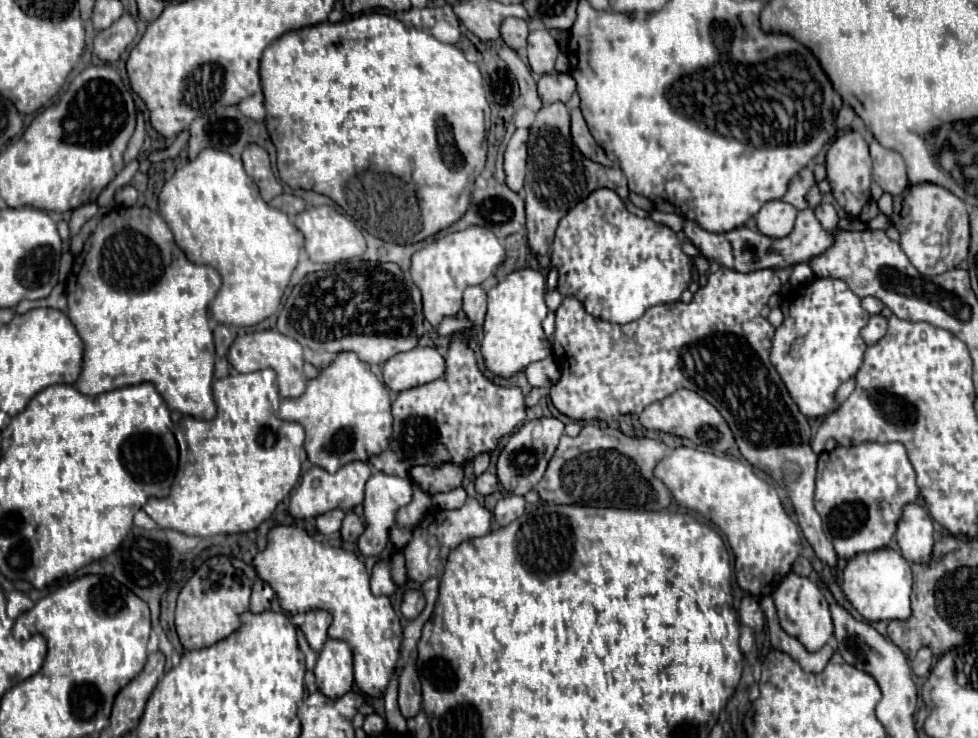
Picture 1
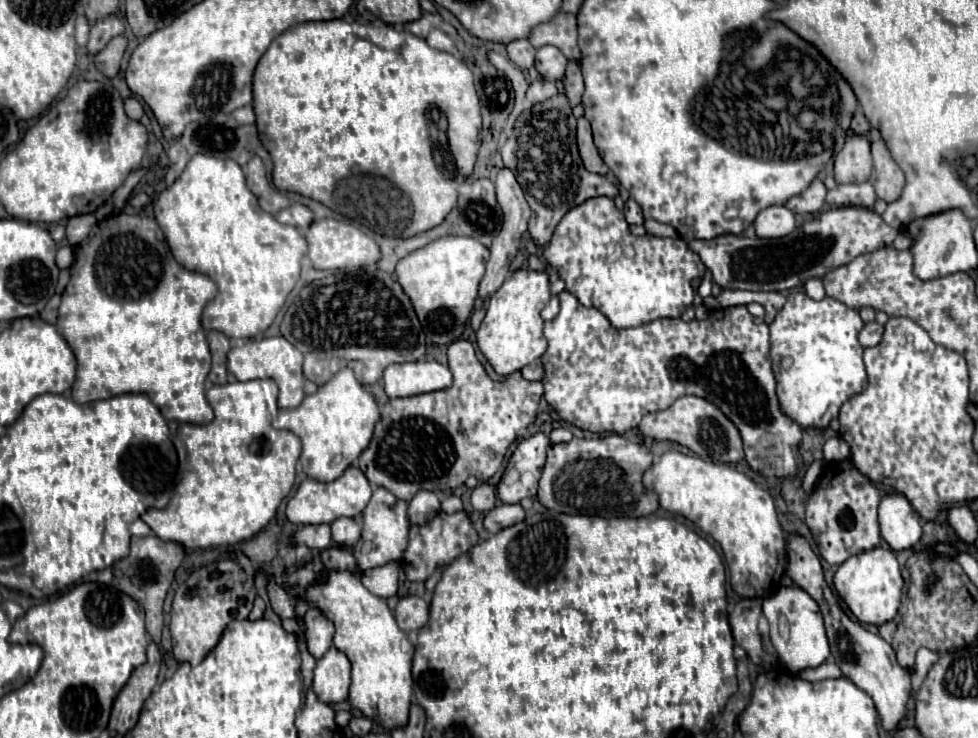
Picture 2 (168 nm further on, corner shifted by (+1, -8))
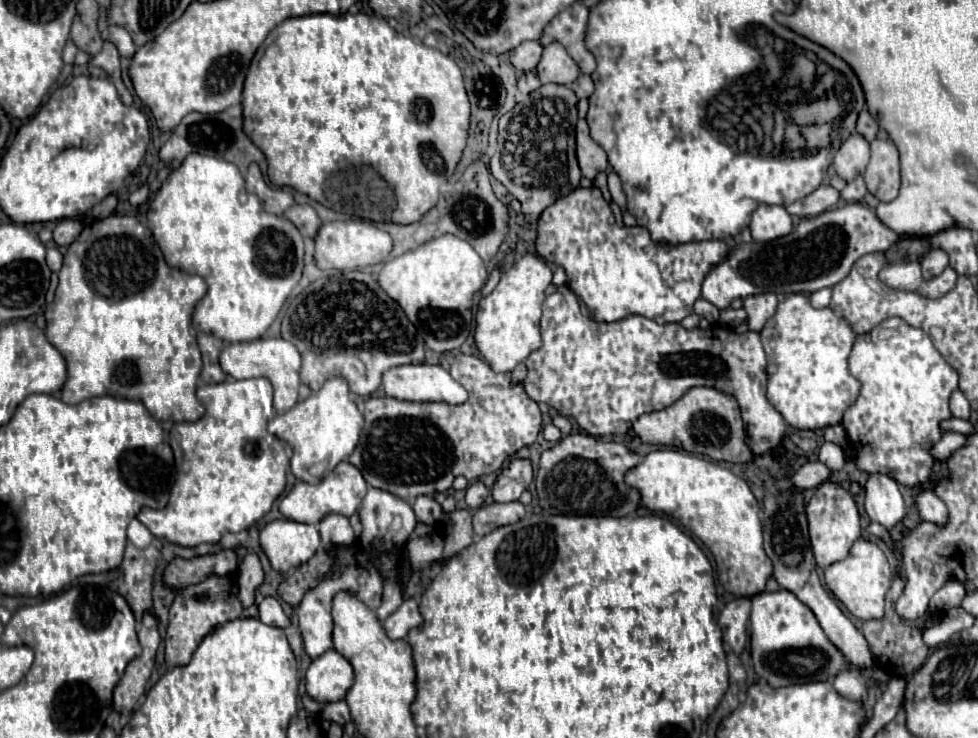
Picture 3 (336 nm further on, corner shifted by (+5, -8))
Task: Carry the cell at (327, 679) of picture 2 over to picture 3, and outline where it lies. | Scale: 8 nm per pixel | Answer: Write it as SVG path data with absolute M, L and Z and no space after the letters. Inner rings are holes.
M328 650L322 656L314 658L306 670L306 692L322 704L342 700L352 684L352 664L336 650Z

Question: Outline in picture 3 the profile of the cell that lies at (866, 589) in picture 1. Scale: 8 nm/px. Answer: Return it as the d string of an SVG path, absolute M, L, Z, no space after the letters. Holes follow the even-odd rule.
M858 538L850 554L844 560L828 566L824 572L824 580L830 592L848 608L850 614L854 614L860 620L874 620L874 618L880 620L884 616L884 596L890 588L892 576L894 572L884 552L874 542L864 540L864 538Z

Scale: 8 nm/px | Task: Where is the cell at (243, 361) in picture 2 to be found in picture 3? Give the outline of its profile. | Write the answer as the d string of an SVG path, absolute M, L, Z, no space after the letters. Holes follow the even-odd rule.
M258 338L252 342L236 342L228 344L220 354L220 366L226 374L230 374L236 380L242 378L268 378L274 388L274 408L278 414L290 410L298 402L298 386L300 386L300 352L294 344L282 340L282 338Z

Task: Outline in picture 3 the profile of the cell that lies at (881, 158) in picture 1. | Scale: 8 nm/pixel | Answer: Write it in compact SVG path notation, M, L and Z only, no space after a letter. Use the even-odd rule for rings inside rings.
M874 140L870 144L872 158L864 172L868 192L874 194L880 202L892 202L898 196L900 188L900 168L898 168L898 150L892 140Z

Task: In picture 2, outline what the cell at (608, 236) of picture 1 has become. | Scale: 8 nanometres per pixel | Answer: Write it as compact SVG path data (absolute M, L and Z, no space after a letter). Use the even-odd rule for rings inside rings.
M596 196L570 210L562 222L556 226L554 236L544 248L544 258L552 268L558 270L560 278L566 282L566 290L574 294L584 306L598 308L614 328L634 328L656 318L678 318L686 306L694 300L692 280L704 276L704 264L686 246L682 238L658 238L658 236L634 236L624 214L616 208L614 200L608 196Z

